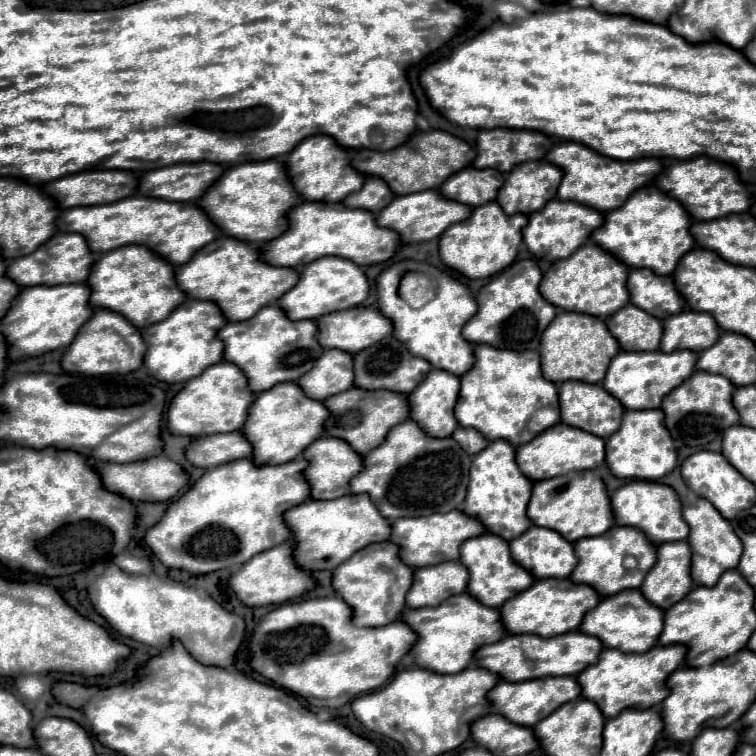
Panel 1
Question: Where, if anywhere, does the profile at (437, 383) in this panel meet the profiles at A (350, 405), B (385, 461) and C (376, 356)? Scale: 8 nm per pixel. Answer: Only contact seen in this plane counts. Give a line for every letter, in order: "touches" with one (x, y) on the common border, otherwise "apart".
A: touches (407, 406)
B: touches (424, 431)
C: touches (419, 381)

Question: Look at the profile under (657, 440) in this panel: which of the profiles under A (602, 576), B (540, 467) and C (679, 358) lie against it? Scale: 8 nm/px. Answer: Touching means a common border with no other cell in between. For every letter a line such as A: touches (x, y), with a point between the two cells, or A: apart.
A: apart
B: touches (605, 451)
C: touches (642, 409)

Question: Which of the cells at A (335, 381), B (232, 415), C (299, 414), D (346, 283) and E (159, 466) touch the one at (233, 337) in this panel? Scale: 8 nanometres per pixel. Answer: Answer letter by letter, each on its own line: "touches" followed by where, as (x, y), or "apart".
A: touches (311, 367)
B: touches (242, 373)
C: touches (275, 385)
D: touches (289, 316)
E: apart

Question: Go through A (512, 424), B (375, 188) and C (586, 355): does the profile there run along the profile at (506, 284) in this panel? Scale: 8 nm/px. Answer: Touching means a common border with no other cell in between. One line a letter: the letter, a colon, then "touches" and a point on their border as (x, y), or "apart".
A: touches (505, 349)
B: apart
C: touches (544, 330)

